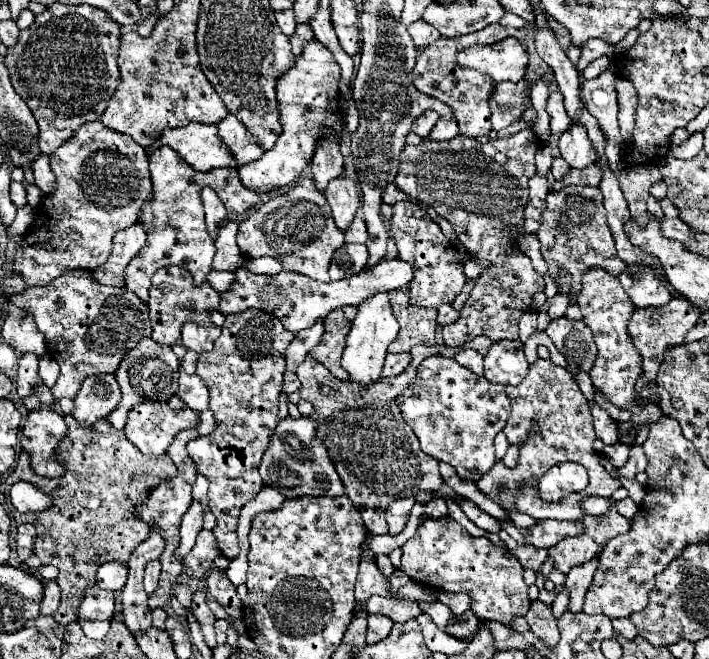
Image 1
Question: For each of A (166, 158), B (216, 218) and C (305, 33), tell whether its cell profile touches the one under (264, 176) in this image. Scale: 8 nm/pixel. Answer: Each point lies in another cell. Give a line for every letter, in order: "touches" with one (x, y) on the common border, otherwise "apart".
A: touches (245, 185)
B: apart
C: touches (302, 47)

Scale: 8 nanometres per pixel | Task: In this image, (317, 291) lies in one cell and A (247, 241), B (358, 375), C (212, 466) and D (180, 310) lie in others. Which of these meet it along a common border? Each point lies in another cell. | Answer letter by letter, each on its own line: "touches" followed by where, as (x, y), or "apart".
A: touches (306, 275)
B: touches (372, 296)
C: touches (267, 312)
D: touches (218, 301)

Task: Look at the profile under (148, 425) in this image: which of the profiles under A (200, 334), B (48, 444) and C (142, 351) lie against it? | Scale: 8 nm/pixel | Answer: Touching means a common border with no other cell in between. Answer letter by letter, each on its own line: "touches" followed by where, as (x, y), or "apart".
A: apart
B: apart
C: touches (138, 404)

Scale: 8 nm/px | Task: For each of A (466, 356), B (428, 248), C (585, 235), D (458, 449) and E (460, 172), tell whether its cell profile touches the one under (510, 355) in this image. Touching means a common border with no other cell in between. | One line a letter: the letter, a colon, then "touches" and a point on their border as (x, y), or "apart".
A: touches (483, 365)
B: apart
C: apart
D: touches (493, 382)
E: touches (505, 339)

